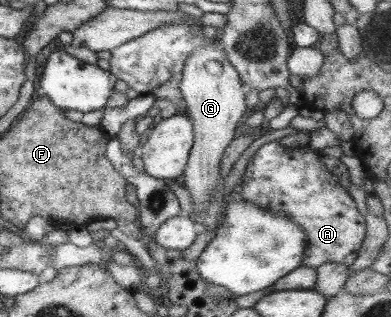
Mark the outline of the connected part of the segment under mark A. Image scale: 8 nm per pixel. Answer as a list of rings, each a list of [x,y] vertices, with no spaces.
[[[268,141],[253,153],[247,163],[234,193],[238,193],[244,203],[268,209],[276,217],[288,217],[288,221],[302,229],[306,241],[302,267],[316,269],[324,263],[352,265],[360,253],[365,221],[353,199],[338,186],[338,180],[323,168],[316,150],[307,145],[286,148],[278,141]]]

